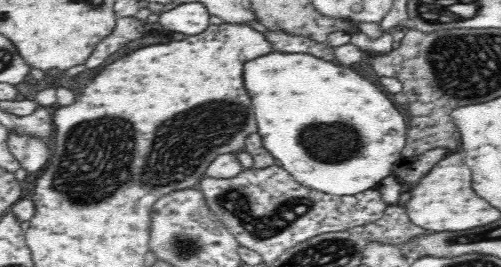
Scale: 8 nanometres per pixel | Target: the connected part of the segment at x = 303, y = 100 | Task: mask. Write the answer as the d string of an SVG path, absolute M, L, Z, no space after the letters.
M273 50L263 55L263 57L247 61L247 65L243 69L243 79L245 79L245 89L247 89L247 93L249 93L249 97L251 97L255 107L255 115L257 115L257 123L259 123L258 134L263 140L263 145L276 159L278 165L291 173L300 184L303 183L303 185L307 185L309 188L331 194L332 196L351 196L367 191L367 189L376 188L382 179L391 176L391 173L395 171L393 163L401 157L403 147L405 147L407 141L405 117L395 108L397 104L393 101L392 96L386 93L382 87L379 88L371 81L363 78L359 73L352 70L351 67L336 61L324 60L310 53Z

